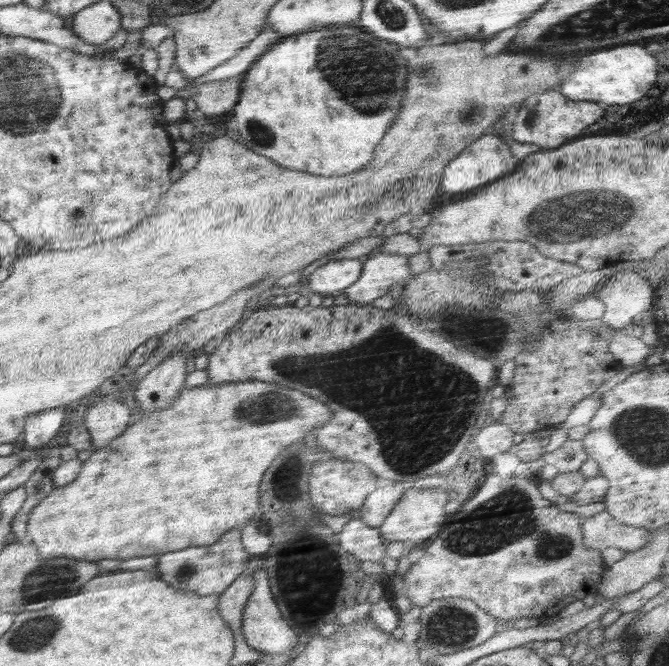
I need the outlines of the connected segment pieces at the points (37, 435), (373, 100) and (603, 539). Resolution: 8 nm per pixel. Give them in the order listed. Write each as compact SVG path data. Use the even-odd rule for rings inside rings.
M56 407L28 416L23 442L27 448L43 447L52 443L66 430L66 407Z
M328 26L324 30L316 30L316 32L299 33L300 36L284 37L286 40L272 46L264 54L258 58L245 73L243 84L241 85L240 98L234 105L233 125L241 136L241 142L250 148L252 152L270 158L272 162L276 162L278 166L284 168L292 168L292 170L300 170L300 172L310 172L310 174L322 174L322 176L332 176L332 174L348 174L354 172L362 166L366 166L370 160L374 159L374 148L376 144L382 140L382 136L388 132L388 128L394 124L396 116L400 114L400 104L406 96L406 68L398 66L394 50L390 48L392 44L384 39L375 37L368 32L362 32L358 28L352 26Z
M606 510L582 519L584 545L594 549L621 548L626 552L638 550L650 540L651 530L622 524Z

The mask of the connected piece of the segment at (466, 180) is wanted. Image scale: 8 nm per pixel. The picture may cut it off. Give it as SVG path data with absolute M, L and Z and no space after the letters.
M487 132L482 138L476 139L466 146L462 153L450 160L444 171L442 171L441 192L456 194L456 192L466 192L478 186L485 186L495 180L501 179L517 168L518 160L512 156L510 146L506 144L504 137Z

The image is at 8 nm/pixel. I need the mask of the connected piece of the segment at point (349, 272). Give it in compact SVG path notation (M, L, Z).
M339 256L334 261L318 267L304 281L312 292L326 294L342 293L345 288L352 286L363 268L363 259L342 258Z

